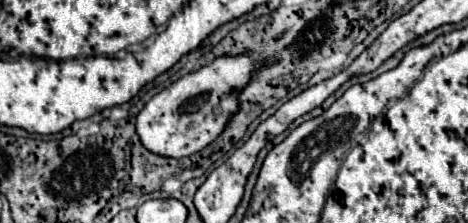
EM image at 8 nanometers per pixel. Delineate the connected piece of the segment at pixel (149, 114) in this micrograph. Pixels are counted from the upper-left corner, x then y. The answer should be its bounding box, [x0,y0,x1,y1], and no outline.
[136,54,256,158]

